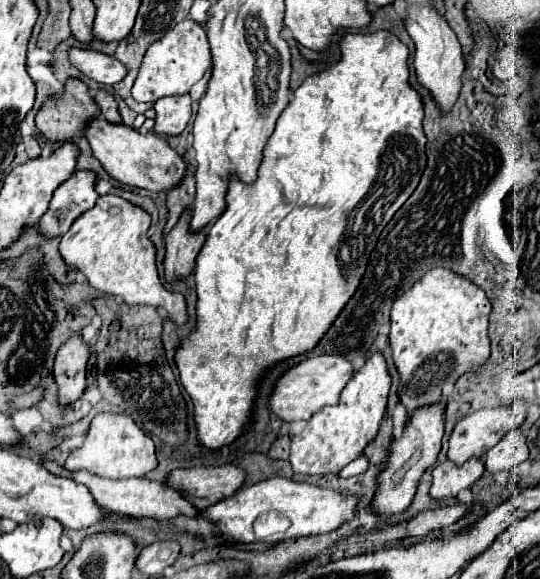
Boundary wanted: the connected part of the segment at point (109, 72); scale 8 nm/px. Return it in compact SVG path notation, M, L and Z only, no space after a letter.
M72 46L68 50L68 58L84 76L104 86L112 86L126 76L126 68L114 56L108 56L96 50L84 50L84 48Z

